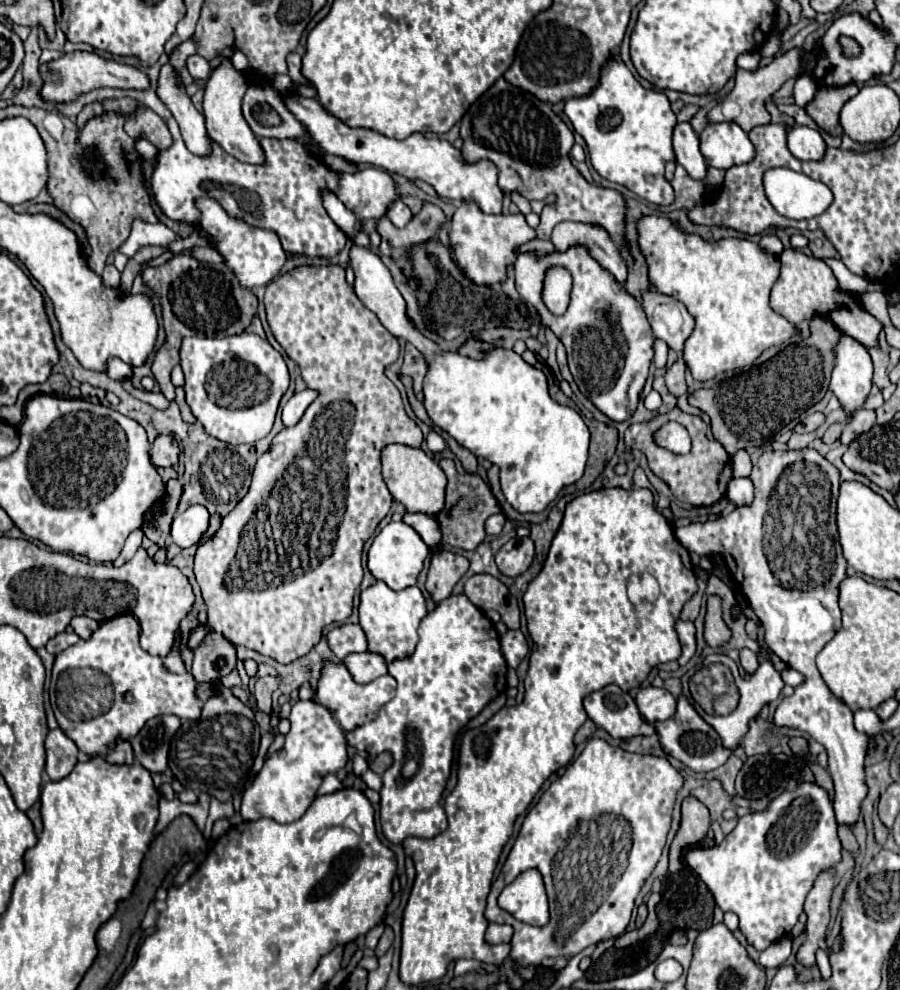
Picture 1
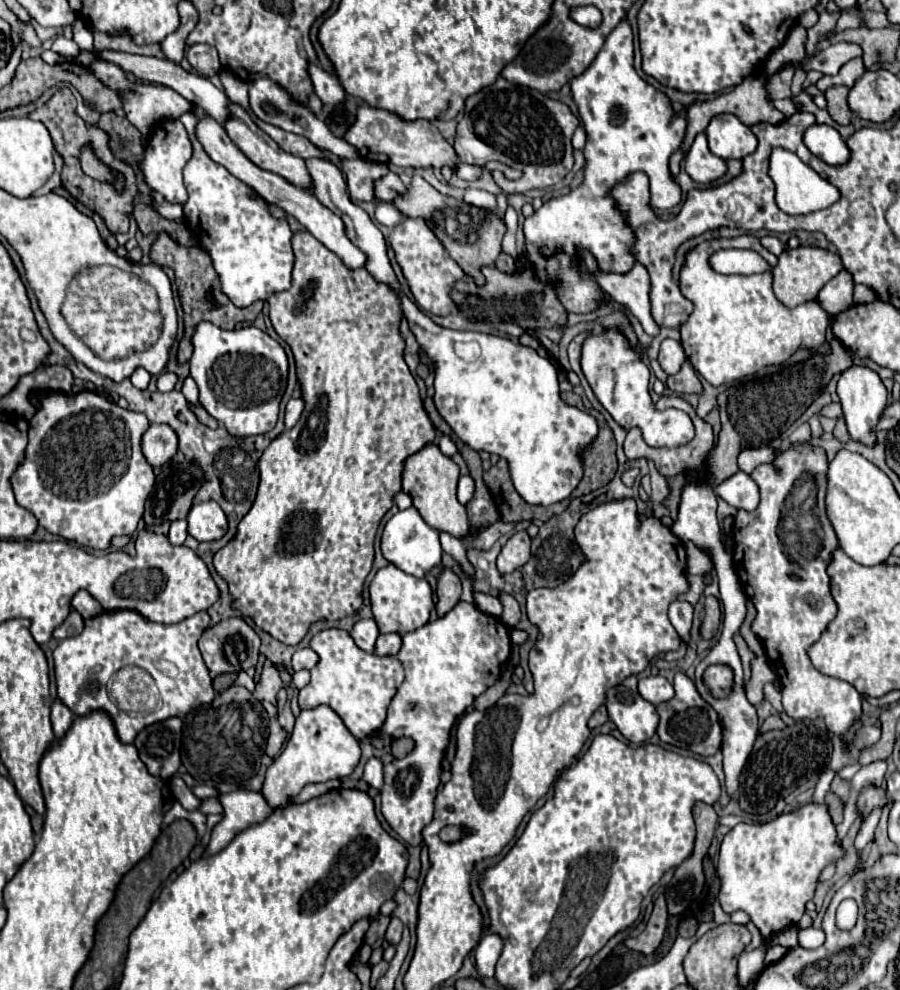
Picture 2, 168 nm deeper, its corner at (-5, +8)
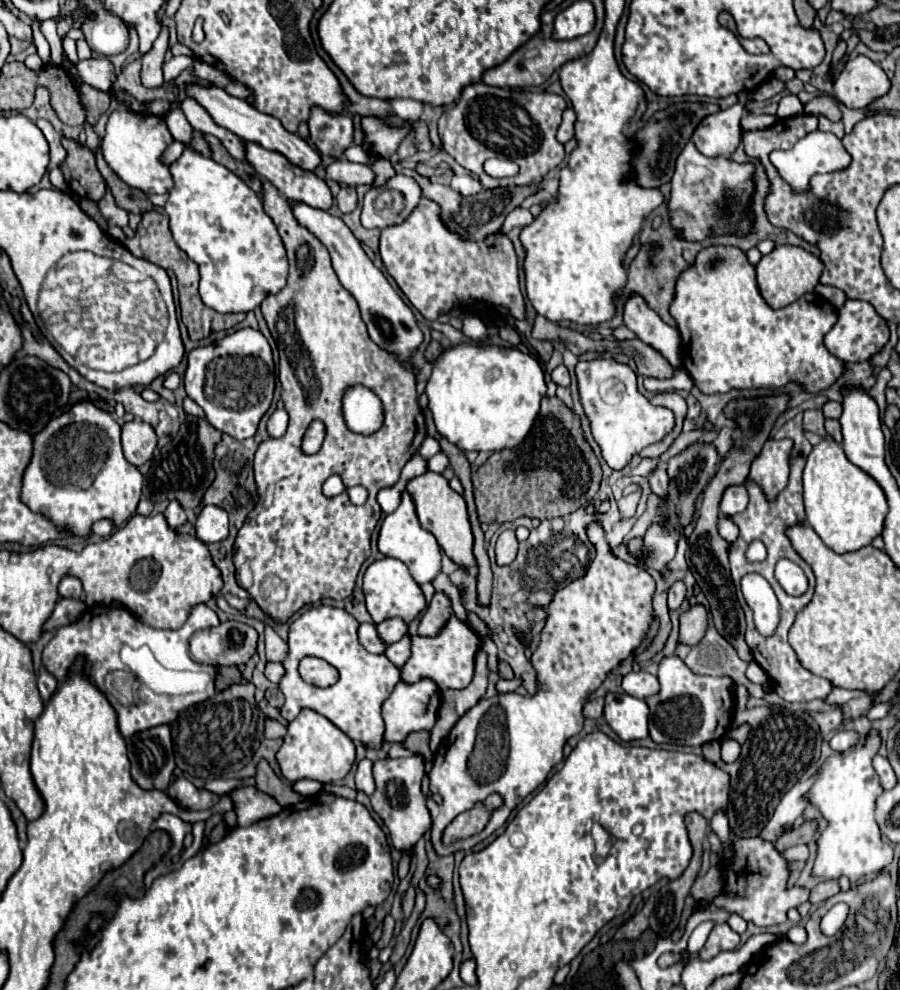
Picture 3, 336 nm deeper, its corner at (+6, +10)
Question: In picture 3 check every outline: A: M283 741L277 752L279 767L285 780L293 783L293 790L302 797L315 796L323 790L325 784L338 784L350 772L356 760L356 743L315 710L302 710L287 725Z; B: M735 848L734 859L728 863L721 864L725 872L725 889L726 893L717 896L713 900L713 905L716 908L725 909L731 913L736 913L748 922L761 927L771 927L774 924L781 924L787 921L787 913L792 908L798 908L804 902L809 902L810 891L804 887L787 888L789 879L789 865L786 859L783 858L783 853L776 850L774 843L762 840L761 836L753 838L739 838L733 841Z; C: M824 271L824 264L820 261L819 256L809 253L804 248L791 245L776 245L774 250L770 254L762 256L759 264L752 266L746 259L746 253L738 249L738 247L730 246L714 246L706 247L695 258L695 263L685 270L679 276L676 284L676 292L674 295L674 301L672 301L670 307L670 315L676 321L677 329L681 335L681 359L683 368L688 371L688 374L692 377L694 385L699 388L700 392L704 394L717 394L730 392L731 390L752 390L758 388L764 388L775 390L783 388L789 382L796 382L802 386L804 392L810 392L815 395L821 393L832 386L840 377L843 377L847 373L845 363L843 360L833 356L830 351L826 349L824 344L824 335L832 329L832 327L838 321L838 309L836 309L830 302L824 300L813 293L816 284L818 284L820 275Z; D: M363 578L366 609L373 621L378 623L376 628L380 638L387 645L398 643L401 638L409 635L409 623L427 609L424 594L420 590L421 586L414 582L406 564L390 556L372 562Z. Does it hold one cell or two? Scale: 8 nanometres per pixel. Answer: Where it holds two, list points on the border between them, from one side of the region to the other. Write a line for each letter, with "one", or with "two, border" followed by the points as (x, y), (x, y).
A: two, border (293, 783), (298, 779), (308, 778), (315, 779), (323, 784)
B: one
C: two, border (755, 267), (757, 289), (761, 297), (774, 309), (787, 305), (803, 292), (812, 293)
D: two, border (378, 623), (392, 616), (398, 616), (408, 623)

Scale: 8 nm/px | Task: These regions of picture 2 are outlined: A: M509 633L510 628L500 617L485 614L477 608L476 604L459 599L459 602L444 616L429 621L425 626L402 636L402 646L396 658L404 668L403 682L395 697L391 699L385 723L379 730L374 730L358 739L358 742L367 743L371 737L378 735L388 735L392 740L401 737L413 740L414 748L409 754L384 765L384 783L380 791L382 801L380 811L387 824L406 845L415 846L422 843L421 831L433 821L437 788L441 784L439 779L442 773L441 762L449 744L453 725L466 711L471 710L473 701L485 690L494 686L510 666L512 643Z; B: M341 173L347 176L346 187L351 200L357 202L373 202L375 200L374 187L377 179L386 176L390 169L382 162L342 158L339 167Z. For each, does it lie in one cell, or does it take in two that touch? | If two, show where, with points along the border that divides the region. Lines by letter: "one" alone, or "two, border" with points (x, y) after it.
A: one
B: one

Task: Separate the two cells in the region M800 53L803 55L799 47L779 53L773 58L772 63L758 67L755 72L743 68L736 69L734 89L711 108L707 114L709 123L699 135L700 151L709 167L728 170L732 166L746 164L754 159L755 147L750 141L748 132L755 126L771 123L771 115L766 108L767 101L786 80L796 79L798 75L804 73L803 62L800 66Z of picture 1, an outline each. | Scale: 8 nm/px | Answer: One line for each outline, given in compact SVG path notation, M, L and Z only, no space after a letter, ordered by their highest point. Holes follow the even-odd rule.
M799 47L779 53L779 55L773 58L772 63L758 67L755 72L737 68L734 89L726 98L718 100L716 105L711 108L707 114L708 122L735 122L746 133L750 132L755 126L770 124L771 115L768 113L766 103L783 86L786 80L790 78L796 79L798 75L804 73L803 62L800 66L800 53L803 55L803 51Z
M735 122L708 123L699 135L700 151L709 167L728 170L754 159L748 133Z

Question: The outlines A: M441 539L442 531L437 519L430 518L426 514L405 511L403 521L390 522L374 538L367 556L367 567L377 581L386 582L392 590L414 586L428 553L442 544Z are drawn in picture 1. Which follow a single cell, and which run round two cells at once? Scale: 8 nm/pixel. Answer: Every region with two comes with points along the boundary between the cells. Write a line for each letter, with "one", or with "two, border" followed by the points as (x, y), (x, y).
A: two, border (402, 521), (405, 521), (431, 549)

